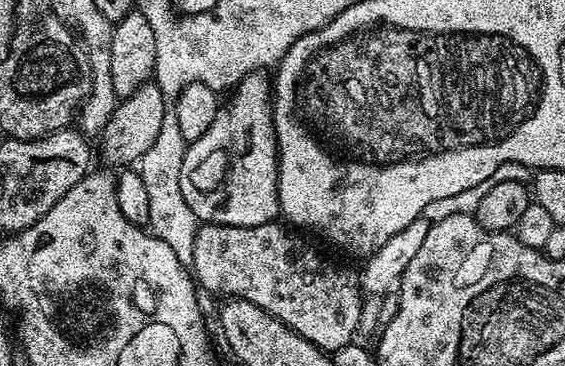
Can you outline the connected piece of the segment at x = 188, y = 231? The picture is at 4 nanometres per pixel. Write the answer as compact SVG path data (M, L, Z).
M165 114L157 140L138 161L138 170L145 182L146 193L149 194L151 232L165 241L175 256L188 267L193 261L194 239L200 223L182 195L181 169L186 147L175 114Z

